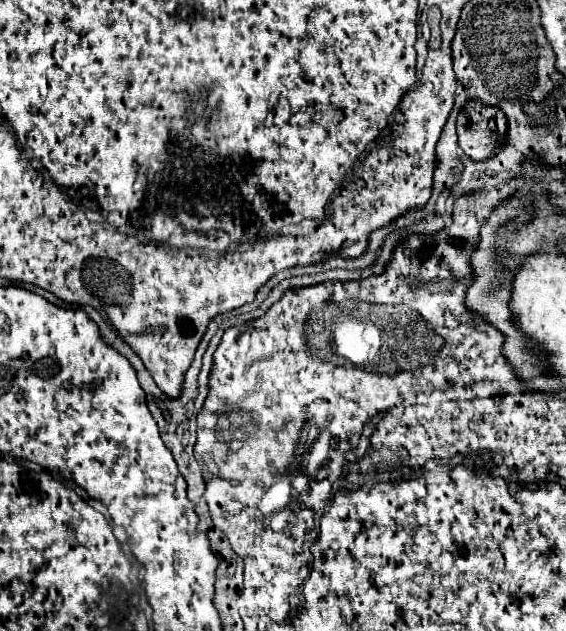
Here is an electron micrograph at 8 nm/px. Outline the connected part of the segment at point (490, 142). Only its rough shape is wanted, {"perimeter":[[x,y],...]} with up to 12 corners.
{"perimeter":[[470,101],[458,115],[458,145],[472,161],[494,157],[490,119],[506,137],[506,115]]}

